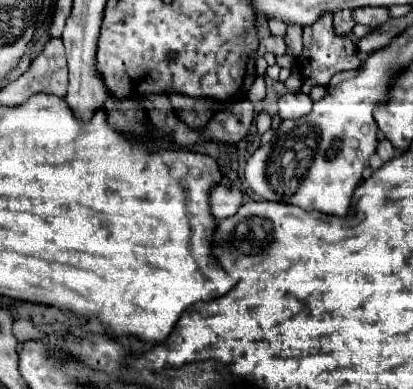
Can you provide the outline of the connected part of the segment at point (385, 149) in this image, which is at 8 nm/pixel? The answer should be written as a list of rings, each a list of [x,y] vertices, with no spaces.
[[[382,139],[382,141],[380,141],[376,153],[378,153],[378,157],[380,157],[384,163],[396,155],[396,151],[394,151],[394,147],[392,147],[392,143],[390,143],[388,139]]]

